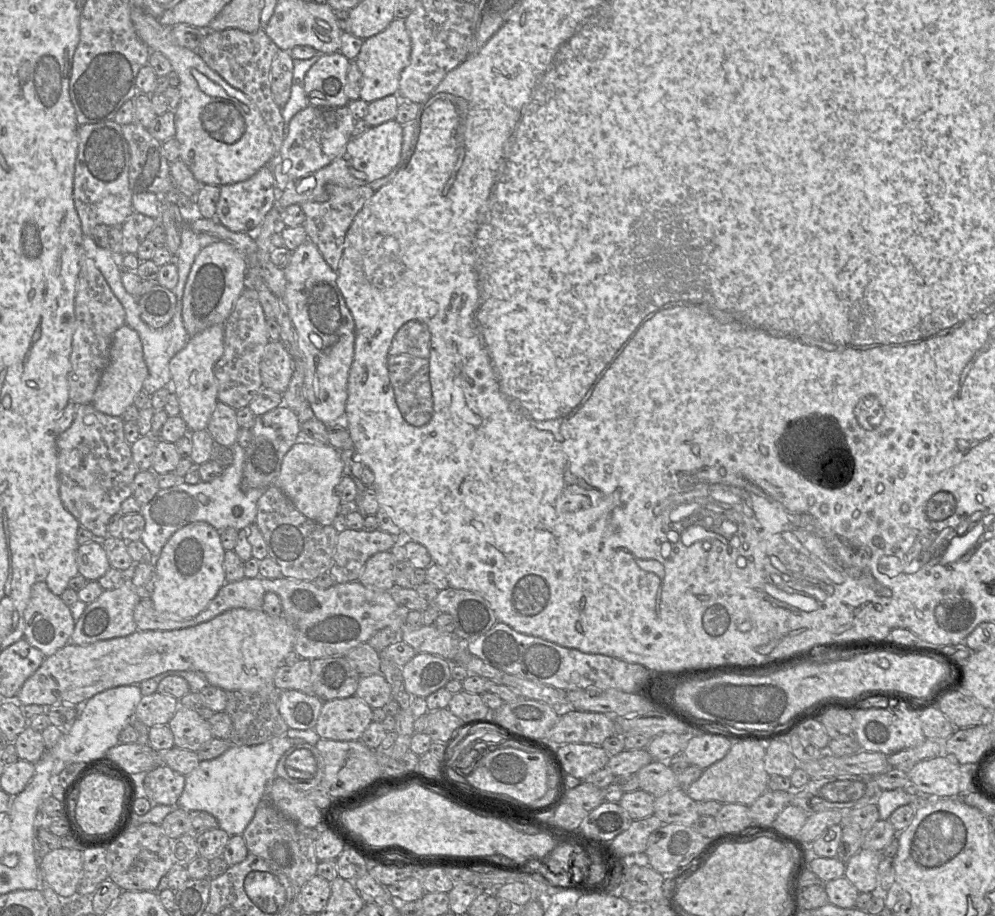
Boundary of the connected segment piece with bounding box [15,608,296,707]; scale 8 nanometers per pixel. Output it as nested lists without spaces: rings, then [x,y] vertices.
[[[234,608],[198,625],[169,631],[136,630],[130,635],[101,640],[89,645],[71,642],[53,655],[45,657],[36,672],[22,685],[15,701],[21,706],[72,705],[81,707],[94,695],[110,688],[139,685],[141,682],[167,671],[194,671],[202,674],[209,685],[226,692],[271,692],[274,675],[286,655],[294,650],[296,629],[284,616],[272,617],[262,609]]]

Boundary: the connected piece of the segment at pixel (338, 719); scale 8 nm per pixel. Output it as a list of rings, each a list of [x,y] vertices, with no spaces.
[[[356,695],[323,701],[315,731],[322,739],[359,740],[372,722],[373,709]]]

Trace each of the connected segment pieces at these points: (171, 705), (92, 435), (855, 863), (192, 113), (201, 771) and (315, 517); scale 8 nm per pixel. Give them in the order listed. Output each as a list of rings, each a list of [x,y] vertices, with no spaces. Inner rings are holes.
[[[159,692],[142,696],[136,706],[134,718],[141,721],[148,728],[168,724],[179,708],[179,700]]]
[[[91,403],[81,404],[77,407],[72,425],[58,436],[57,451],[57,476],[63,506],[95,538],[105,539],[108,537],[107,526],[110,518],[120,511],[122,502],[132,496],[133,480],[140,471],[134,462],[131,445],[125,439],[123,419],[102,413]]]
[[[859,850],[846,863],[845,877],[862,892],[872,892],[878,885],[878,866],[882,851]]]
[[[130,7],[130,17],[141,40],[151,51],[165,55],[172,69],[179,77],[180,102],[175,114],[175,138],[180,145],[180,158],[193,173],[194,177],[205,185],[222,186],[245,181],[266,166],[275,155],[271,132],[258,107],[242,91],[229,85],[213,71],[196,51],[182,47],[174,40],[171,27],[160,24],[153,16],[138,7]]]
[[[286,734],[254,746],[231,745],[219,757],[201,761],[194,770],[185,776],[185,786],[178,800],[178,806],[187,812],[206,811],[217,819],[219,827],[230,836],[242,835],[254,817],[257,806],[267,797],[269,786],[275,778],[278,761],[293,745],[294,740]]]
[[[297,441],[283,458],[273,485],[279,488],[307,518],[321,525],[332,525],[341,504],[336,487],[343,477],[340,452],[329,444]]]

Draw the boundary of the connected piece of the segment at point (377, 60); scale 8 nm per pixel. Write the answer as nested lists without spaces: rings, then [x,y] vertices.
[[[394,19],[385,30],[367,38],[356,59],[362,73],[360,99],[370,103],[392,94],[398,94],[402,71],[408,66],[411,56],[411,39],[404,19]]]

